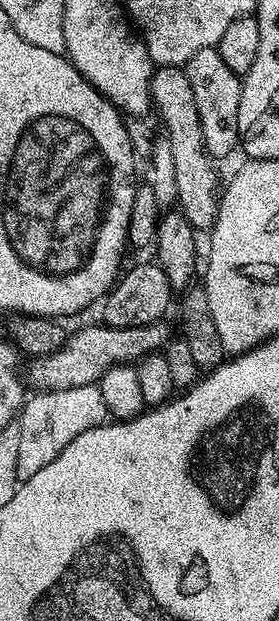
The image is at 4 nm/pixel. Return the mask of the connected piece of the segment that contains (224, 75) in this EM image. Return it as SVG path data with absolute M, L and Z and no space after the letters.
M217 48L200 50L184 65L188 82L192 82L192 94L196 94L196 110L200 110L200 126L206 150L211 157L226 156L239 143L238 107L242 93L242 81L232 70L228 70L224 58Z

